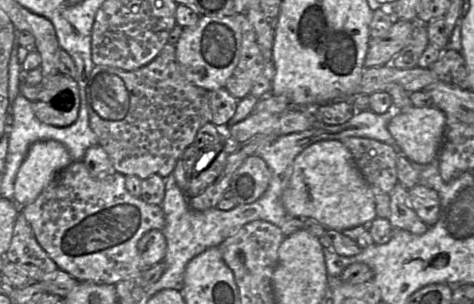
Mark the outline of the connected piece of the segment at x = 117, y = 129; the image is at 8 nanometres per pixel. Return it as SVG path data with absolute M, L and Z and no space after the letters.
M166 43L160 53L150 63L137 70L125 71L106 65L94 65L86 87L86 97L90 127L98 137L98 144L108 154L114 170L124 176L137 176L141 180L154 174L162 178L169 176L174 171L176 163L185 149L194 143L198 130L212 120L209 91L190 83L184 77L177 62L176 47L170 43Z

